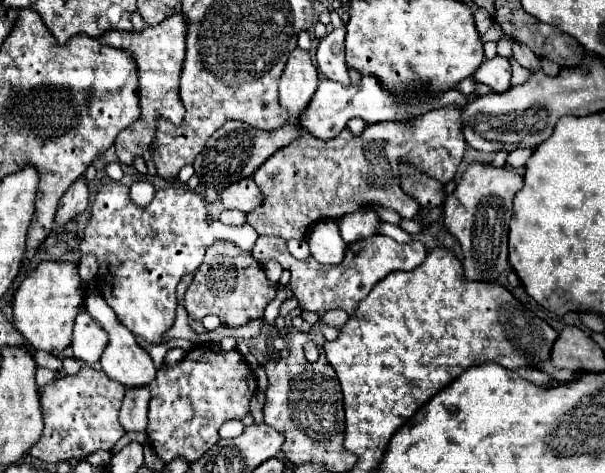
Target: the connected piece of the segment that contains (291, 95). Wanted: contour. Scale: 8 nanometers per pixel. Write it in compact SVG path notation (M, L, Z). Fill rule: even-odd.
M294 49L288 57L286 69L280 77L280 105L294 117L298 117L310 103L318 87L318 71L312 65L310 53Z

